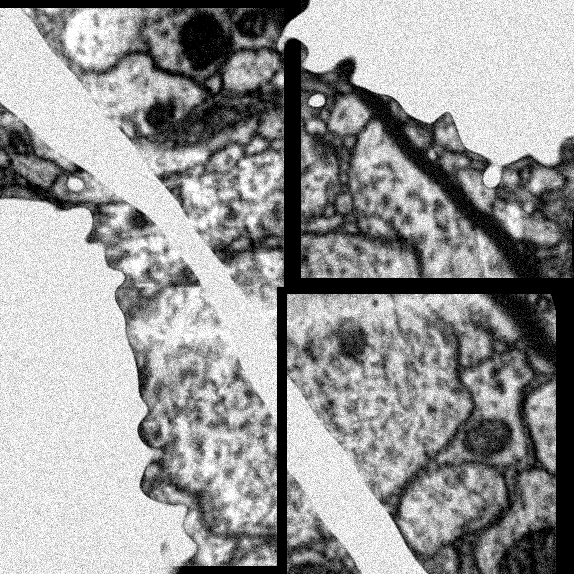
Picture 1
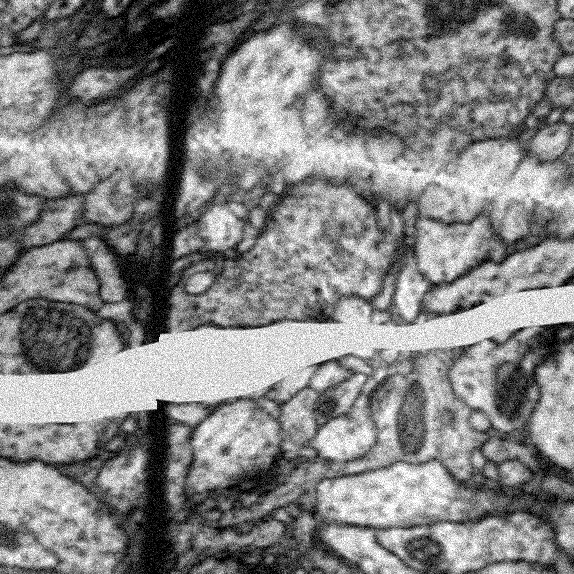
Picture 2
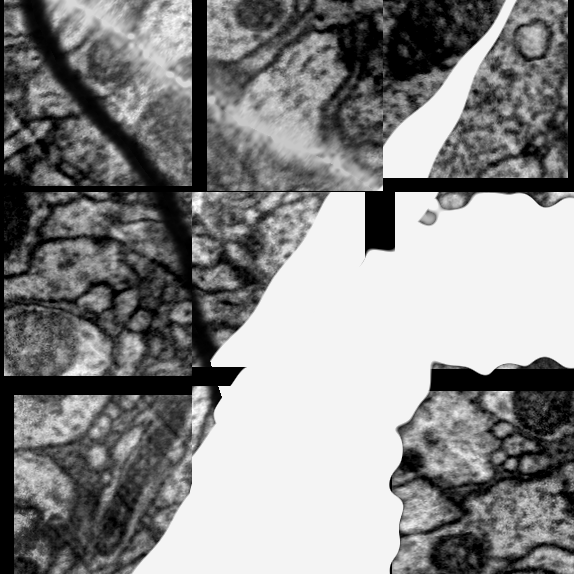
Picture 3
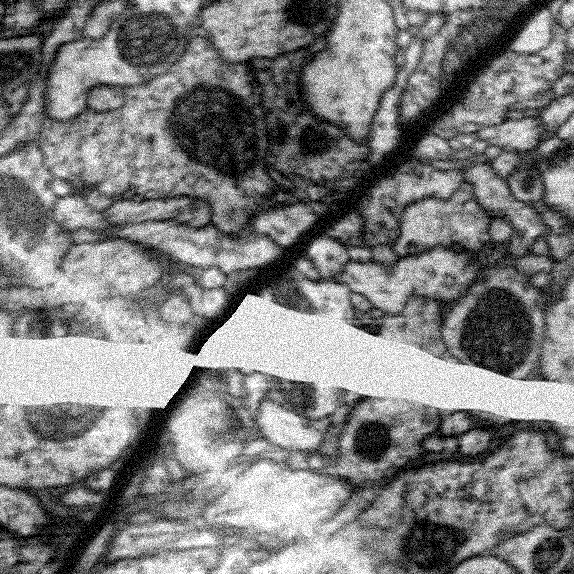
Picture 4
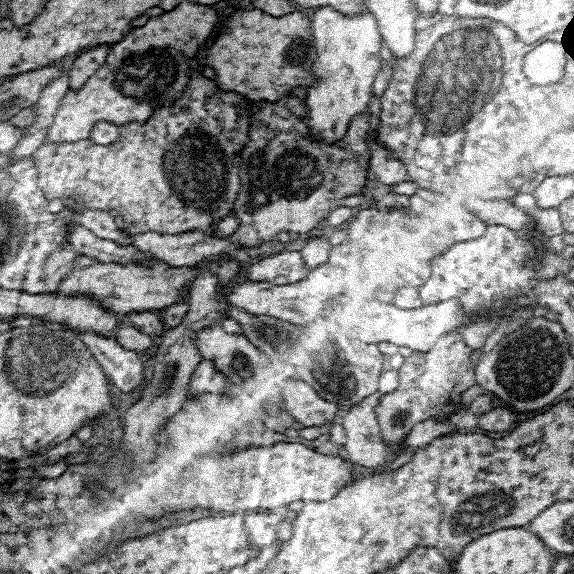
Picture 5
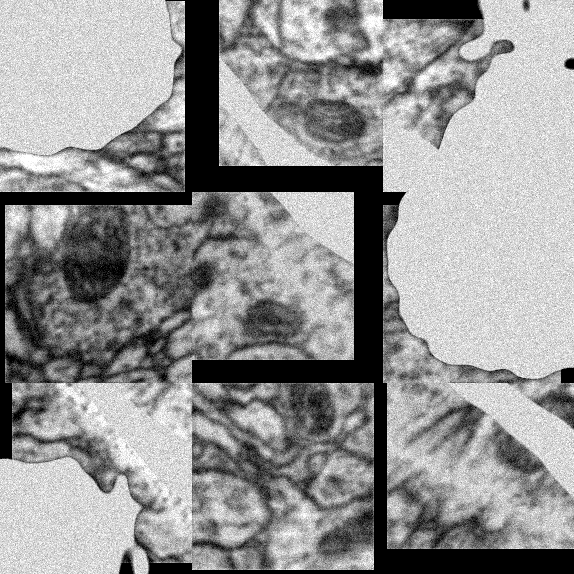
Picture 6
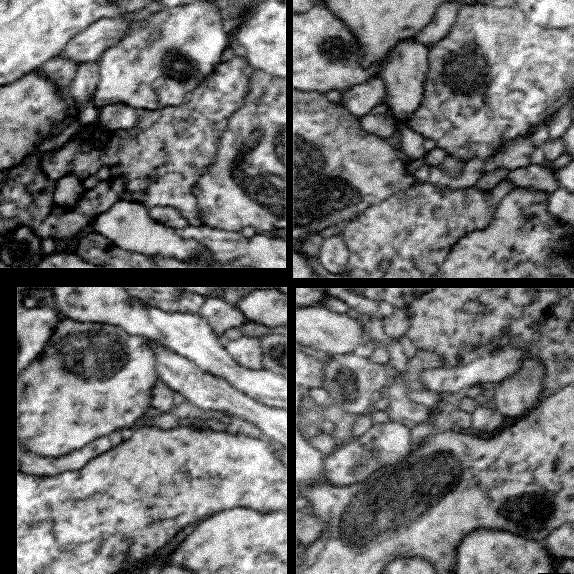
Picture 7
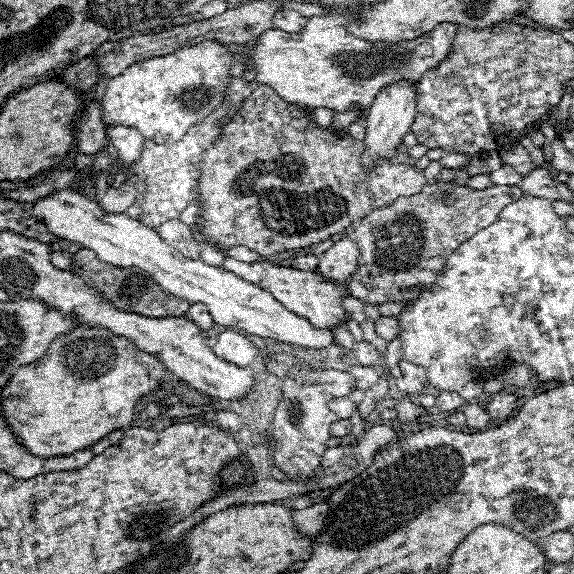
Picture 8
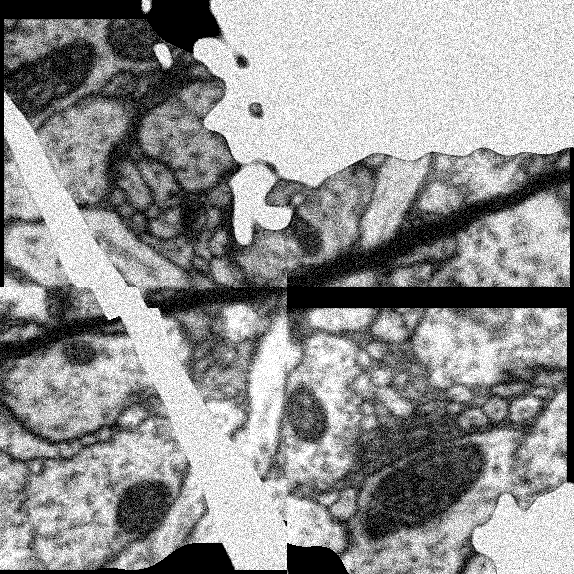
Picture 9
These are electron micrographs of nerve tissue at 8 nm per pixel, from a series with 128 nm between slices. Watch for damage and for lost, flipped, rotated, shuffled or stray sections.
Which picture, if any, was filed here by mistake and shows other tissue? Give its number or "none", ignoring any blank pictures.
1

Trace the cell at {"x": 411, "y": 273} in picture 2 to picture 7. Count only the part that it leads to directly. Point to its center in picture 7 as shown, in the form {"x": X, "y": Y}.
{"x": 397, "y": 325}

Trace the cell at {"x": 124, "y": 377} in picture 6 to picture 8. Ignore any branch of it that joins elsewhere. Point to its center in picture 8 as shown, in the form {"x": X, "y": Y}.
{"x": 539, "y": 183}

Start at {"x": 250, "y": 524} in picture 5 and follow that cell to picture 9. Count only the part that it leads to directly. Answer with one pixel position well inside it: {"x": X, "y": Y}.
{"x": 344, "y": 509}

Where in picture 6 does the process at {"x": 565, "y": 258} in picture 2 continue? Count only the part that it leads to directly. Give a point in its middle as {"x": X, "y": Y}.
{"x": 166, "y": 534}

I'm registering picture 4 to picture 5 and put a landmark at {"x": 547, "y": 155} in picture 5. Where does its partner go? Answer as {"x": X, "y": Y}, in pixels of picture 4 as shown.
{"x": 515, "y": 128}

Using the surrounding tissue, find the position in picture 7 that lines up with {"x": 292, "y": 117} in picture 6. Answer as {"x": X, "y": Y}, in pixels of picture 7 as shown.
{"x": 264, "y": 138}

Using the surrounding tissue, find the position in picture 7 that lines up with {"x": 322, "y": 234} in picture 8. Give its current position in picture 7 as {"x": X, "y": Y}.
{"x": 327, "y": 225}

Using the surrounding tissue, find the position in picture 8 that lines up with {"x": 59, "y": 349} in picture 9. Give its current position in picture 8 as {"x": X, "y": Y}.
{"x": 81, "y": 355}

